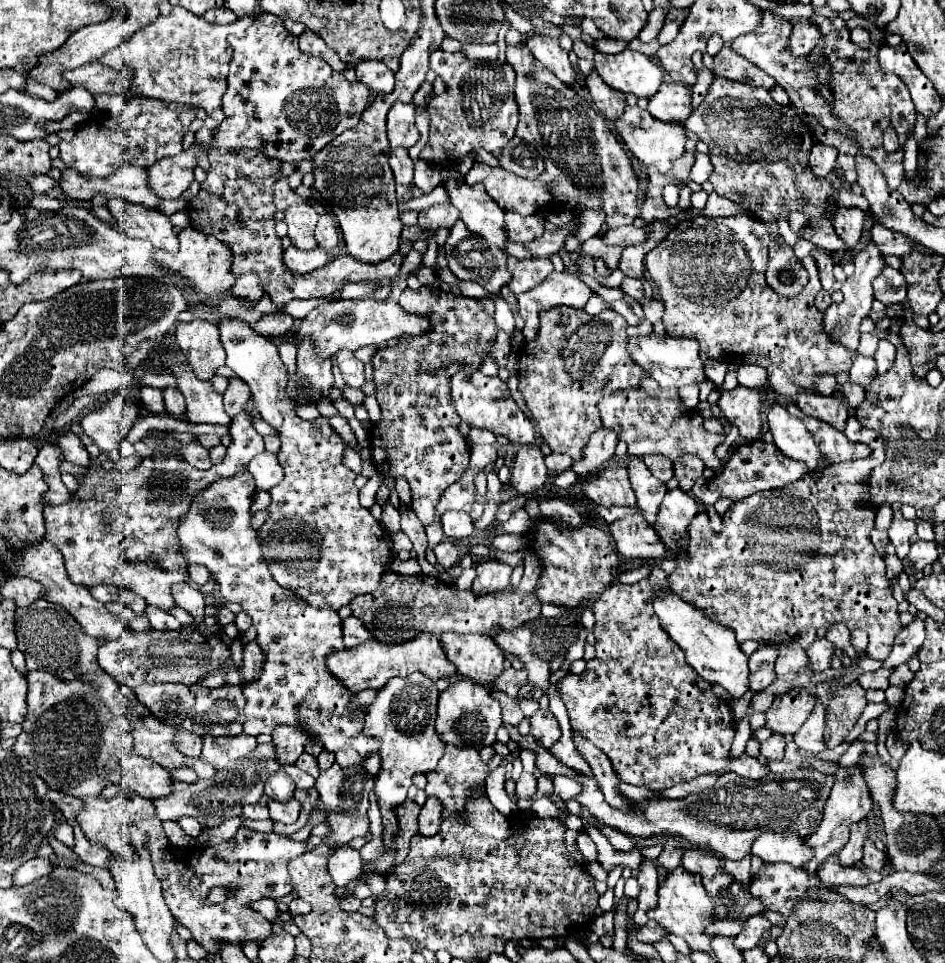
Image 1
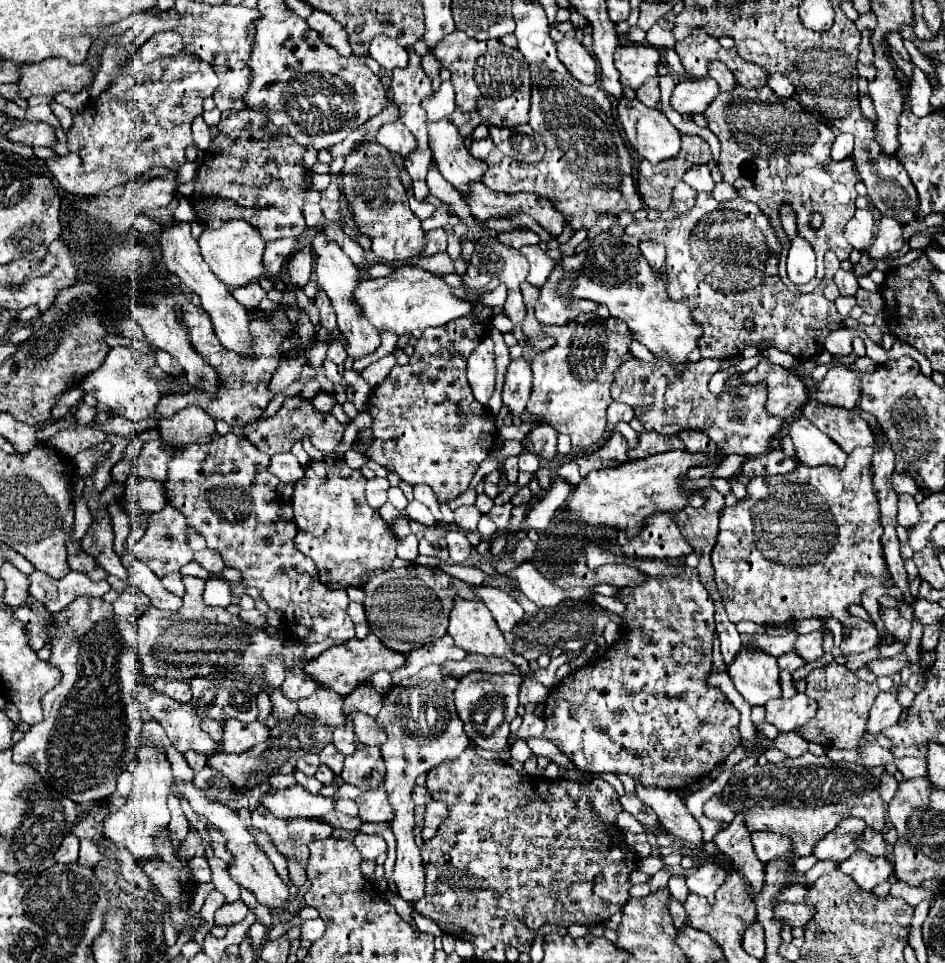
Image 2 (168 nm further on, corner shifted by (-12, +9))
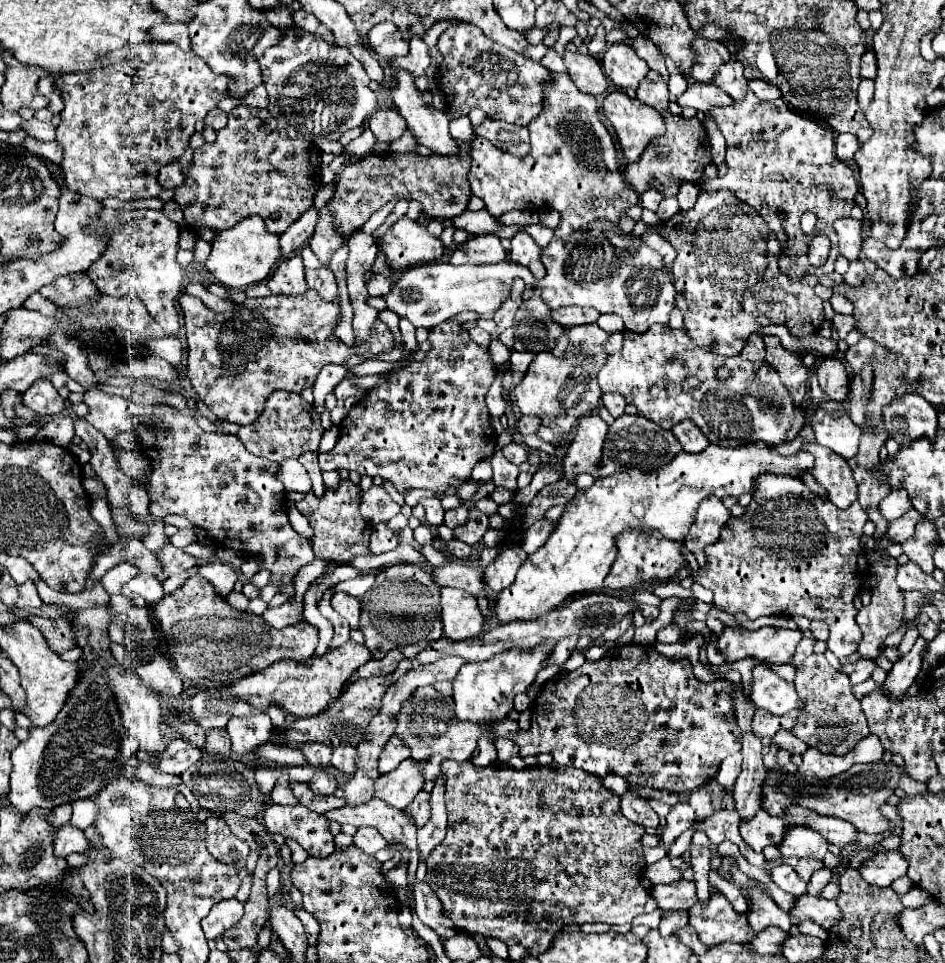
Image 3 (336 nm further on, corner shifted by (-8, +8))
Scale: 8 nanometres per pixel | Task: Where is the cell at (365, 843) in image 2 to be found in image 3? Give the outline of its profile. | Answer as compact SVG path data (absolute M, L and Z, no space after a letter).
M359 828L357 834L353 836L353 844L363 850L365 854L375 854L383 848L387 848L387 840L375 830L375 828Z

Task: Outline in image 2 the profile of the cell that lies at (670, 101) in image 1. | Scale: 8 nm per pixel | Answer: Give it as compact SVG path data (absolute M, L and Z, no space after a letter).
M711 77L703 79L693 79L693 81L681 81L677 83L673 97L671 97L671 107L681 113L703 113L707 105L717 97L719 85Z

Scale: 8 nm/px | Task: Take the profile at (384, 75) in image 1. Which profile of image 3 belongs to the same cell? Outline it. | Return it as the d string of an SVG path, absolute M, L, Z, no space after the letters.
M381 22L369 32L369 46L377 56L385 60L401 58L409 52L407 40L403 40L397 26L391 22Z

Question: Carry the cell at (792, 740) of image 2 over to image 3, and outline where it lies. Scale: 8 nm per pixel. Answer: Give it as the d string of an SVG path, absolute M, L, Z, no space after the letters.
M781 730L779 734L775 734L773 740L775 740L775 744L777 744L781 750L785 750L785 752L789 752L789 754L803 754L803 752L807 750L807 746L805 746L797 736L793 736L793 734L787 732L787 730Z

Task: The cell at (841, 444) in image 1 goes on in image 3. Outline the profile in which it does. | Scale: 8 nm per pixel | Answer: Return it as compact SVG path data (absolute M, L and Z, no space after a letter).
M831 400L821 402L821 406L809 418L809 426L813 428L815 438L821 446L831 448L845 460L857 454L861 428L851 422L845 404Z

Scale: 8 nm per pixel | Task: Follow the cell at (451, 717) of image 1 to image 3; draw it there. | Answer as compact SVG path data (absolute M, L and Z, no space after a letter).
M543 640L531 652L521 652L517 648L497 654L485 662L469 662L463 664L457 678L453 680L453 700L455 714L461 722L473 722L483 730L483 736L495 742L495 724L505 720L513 710L513 698L519 692L525 692L527 686L535 680L541 670L541 662L549 656L555 640Z

